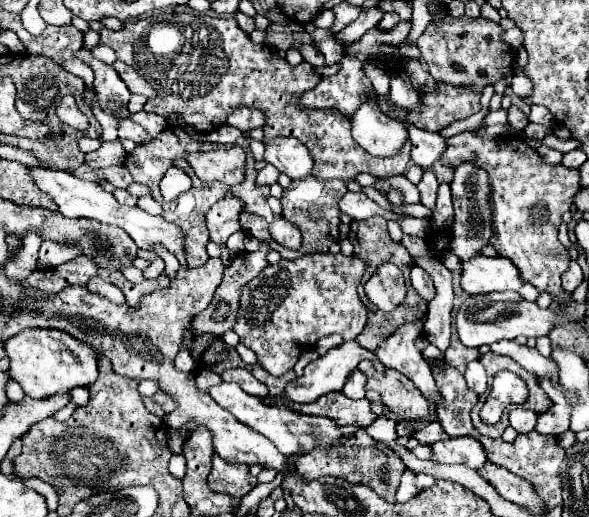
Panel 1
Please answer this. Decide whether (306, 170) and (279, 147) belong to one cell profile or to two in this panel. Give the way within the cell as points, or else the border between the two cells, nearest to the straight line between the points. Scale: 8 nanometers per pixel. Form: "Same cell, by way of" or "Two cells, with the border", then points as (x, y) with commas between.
Same cell, by way of (296, 153)

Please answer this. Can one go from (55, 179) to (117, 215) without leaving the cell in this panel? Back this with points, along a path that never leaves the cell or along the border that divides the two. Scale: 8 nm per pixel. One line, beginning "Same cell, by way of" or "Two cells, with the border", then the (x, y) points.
Same cell, by way of (67, 184)

